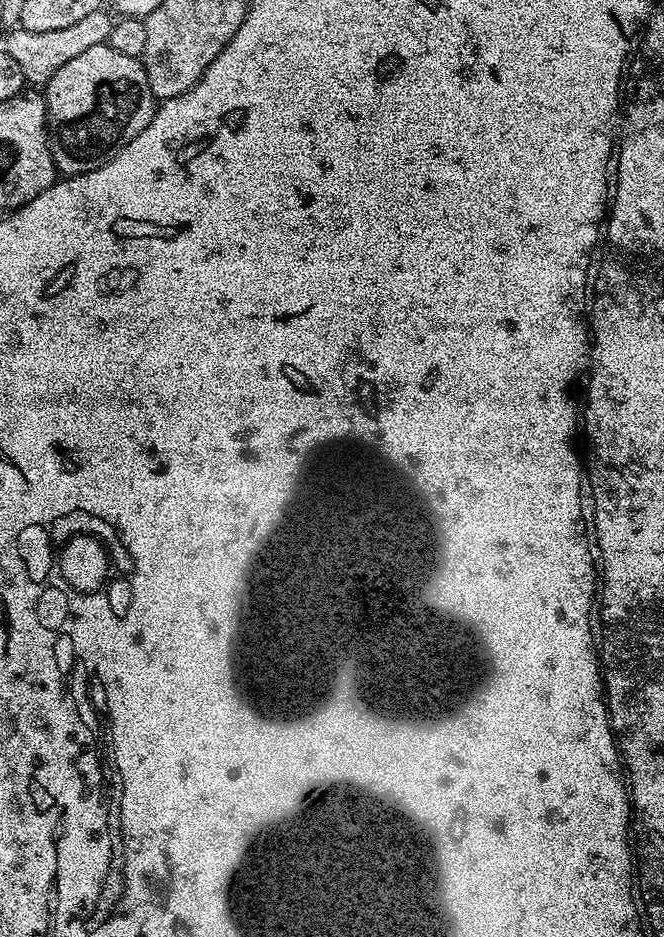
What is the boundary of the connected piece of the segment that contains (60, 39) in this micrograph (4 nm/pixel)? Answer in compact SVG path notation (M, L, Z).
M101 10L94 14L86 14L79 22L73 22L70 26L62 26L62 30L26 30L19 26L11 29L2 44L2 50L18 62L22 69L25 81L32 86L43 86L47 84L49 78L85 50L99 44L107 44L112 29L113 17L108 17L107 11Z

